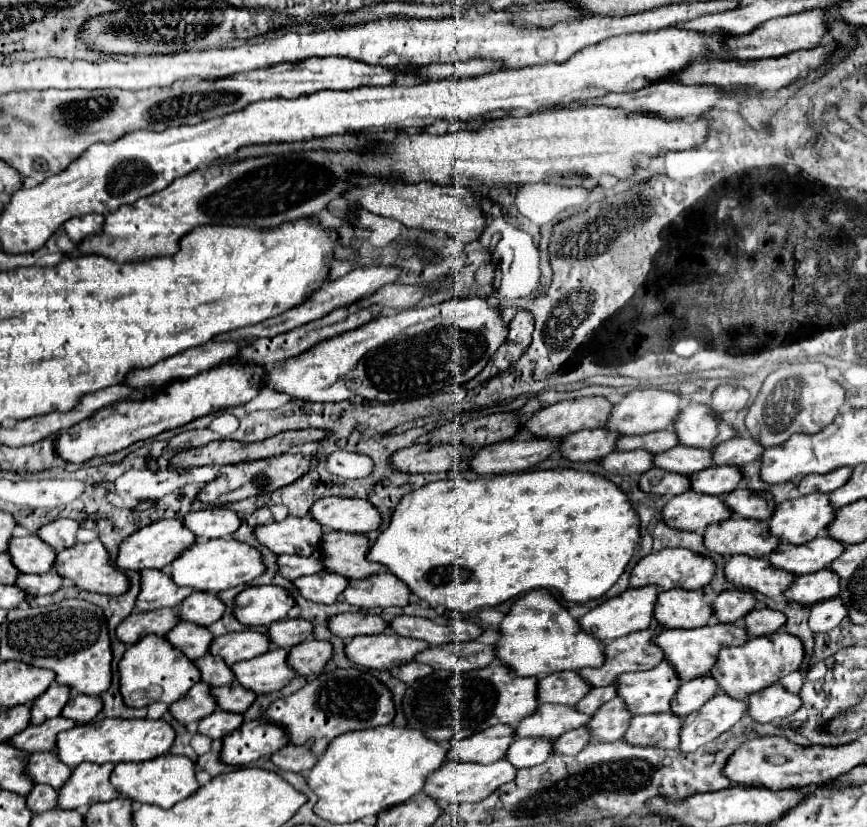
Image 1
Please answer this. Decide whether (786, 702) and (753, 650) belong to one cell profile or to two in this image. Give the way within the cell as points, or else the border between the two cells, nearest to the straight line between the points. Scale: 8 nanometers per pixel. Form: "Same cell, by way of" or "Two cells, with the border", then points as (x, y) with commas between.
Two cells, with the border (747, 699), (750, 695), (755, 695), (755, 692), (763, 691), (765, 688), (768, 688), (769, 686), (778, 683)

